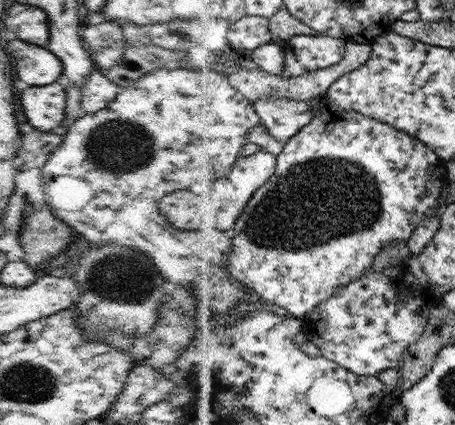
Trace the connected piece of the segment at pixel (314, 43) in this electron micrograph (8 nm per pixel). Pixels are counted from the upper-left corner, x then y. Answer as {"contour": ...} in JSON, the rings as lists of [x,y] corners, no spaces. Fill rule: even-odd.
{"contour":[[[296,35],[283,44],[287,53],[284,77],[299,77],[309,72],[339,65],[347,55],[348,42],[330,35]]]}

